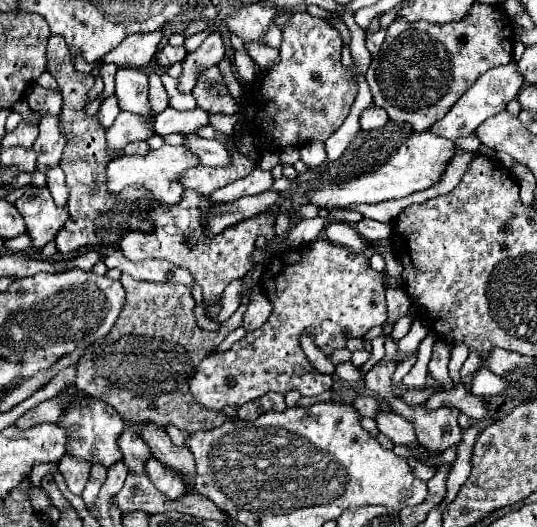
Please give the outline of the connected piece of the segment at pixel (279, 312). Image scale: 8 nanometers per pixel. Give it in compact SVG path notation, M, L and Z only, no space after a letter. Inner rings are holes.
M315 240L307 246L301 246L297 250L275 254L267 260L259 288L271 302L273 310L267 322L255 330L245 334L239 342L233 344L231 350L211 354L201 360L197 366L197 372L191 380L191 394L193 398L207 406L209 410L223 410L225 404L231 406L243 406L251 400L257 400L259 396L267 392L281 392L287 394L291 390L301 392L301 396L317 396L330 389L333 385L332 375L317 375L317 369L307 360L299 346L301 334L311 334L315 338L317 348L331 358L331 354L337 348L345 348L349 338L363 338L373 326L383 326L387 322L387 302L385 302L385 286L383 286L383 274L375 272L369 266L367 256L355 254L345 250L343 246L337 246L329 240Z

